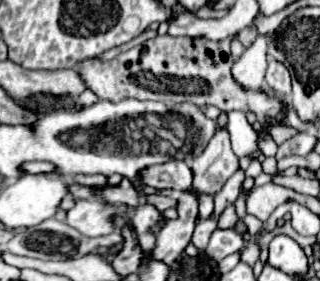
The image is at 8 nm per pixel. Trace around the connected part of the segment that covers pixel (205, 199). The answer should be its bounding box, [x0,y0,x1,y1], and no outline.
[198,194,214,218]

